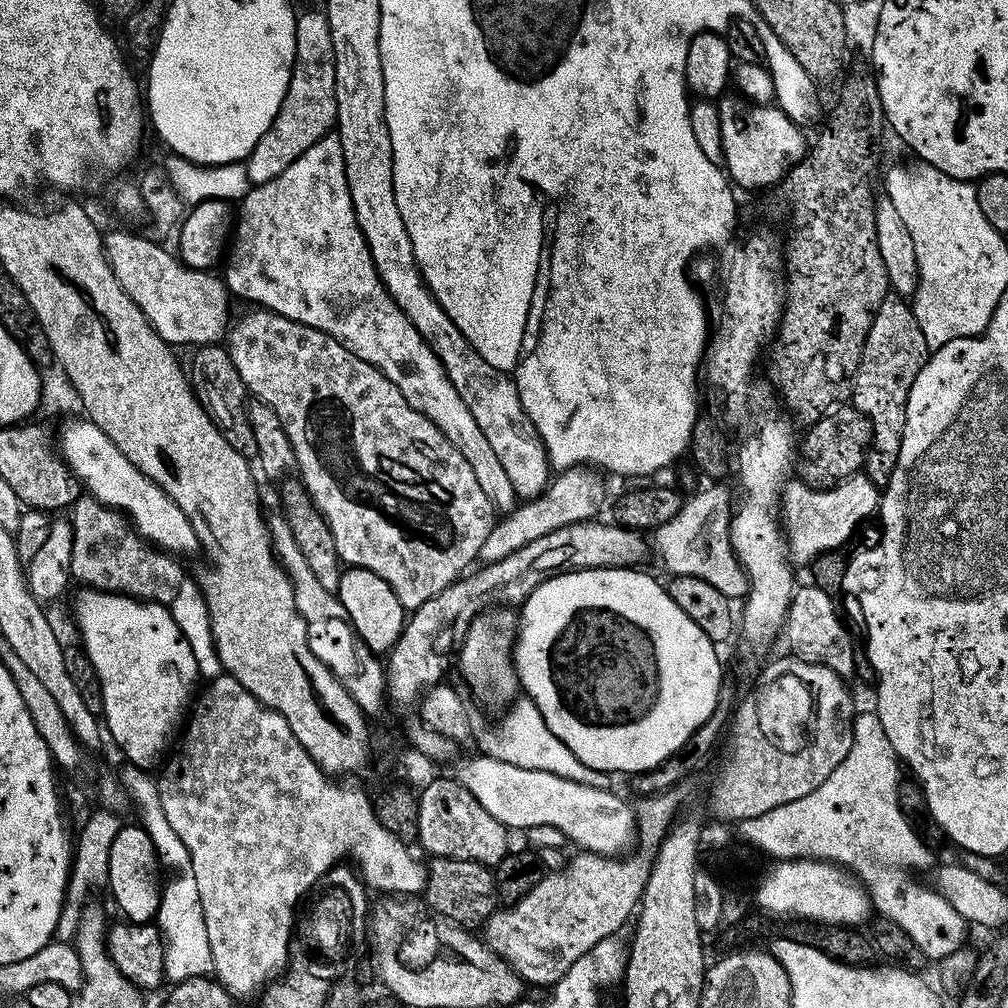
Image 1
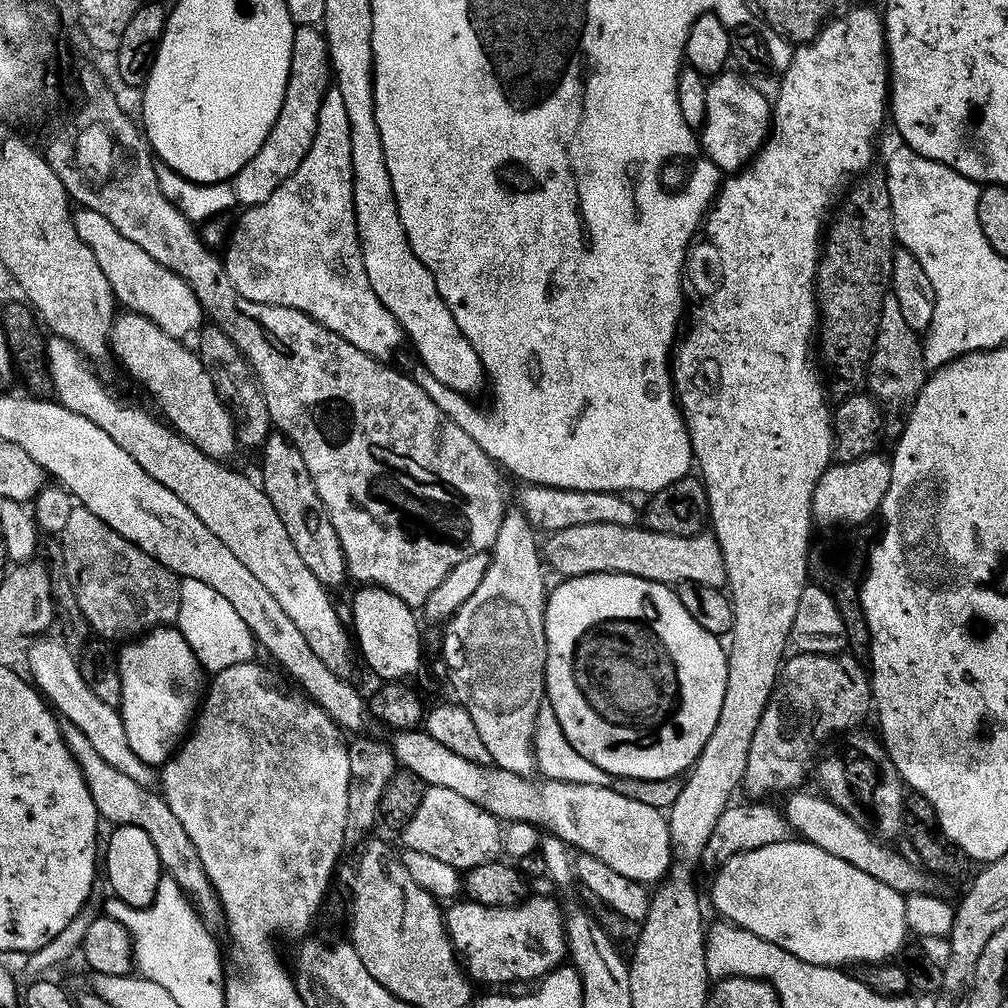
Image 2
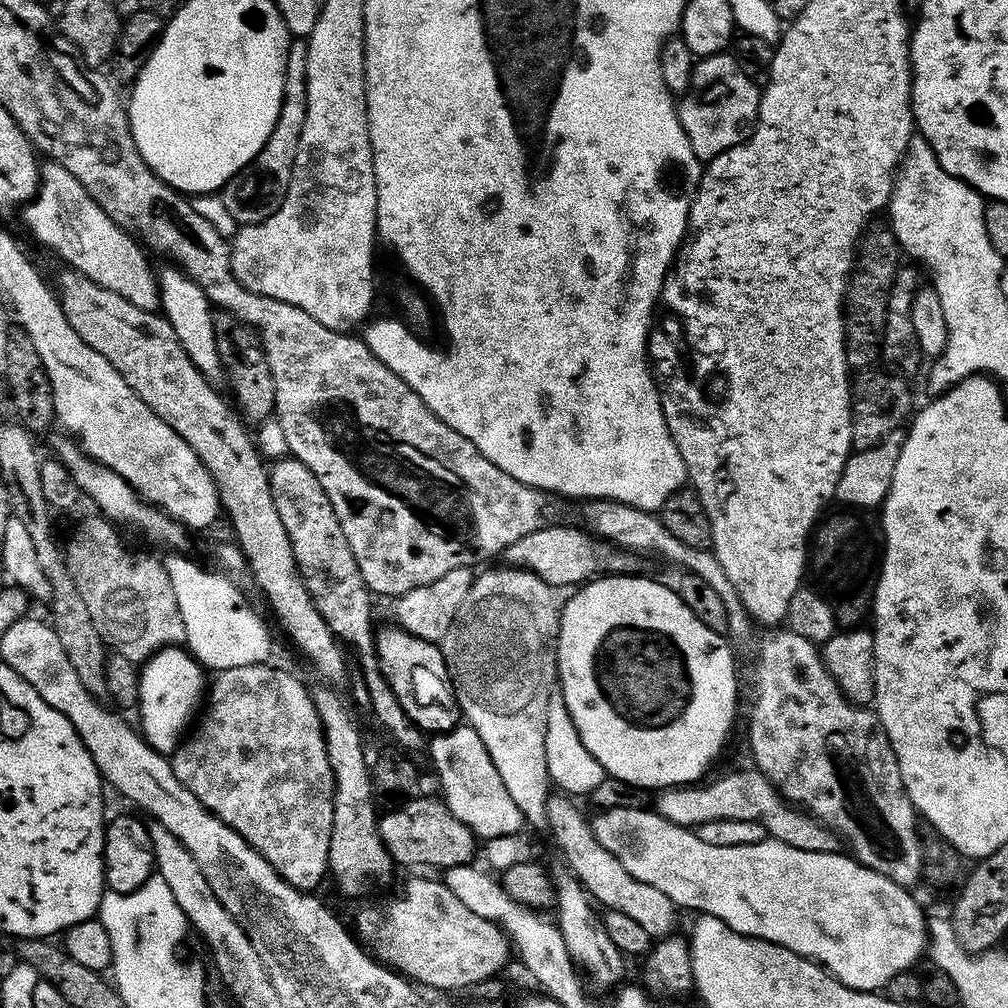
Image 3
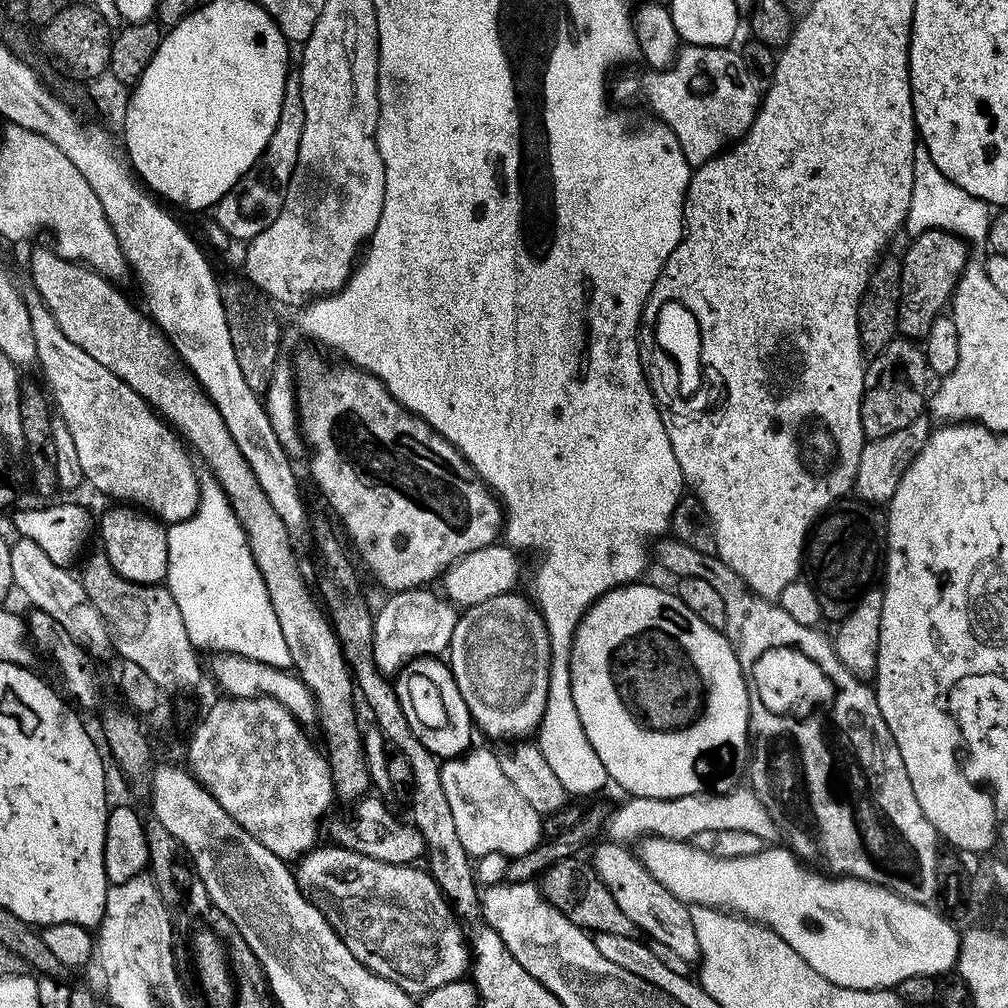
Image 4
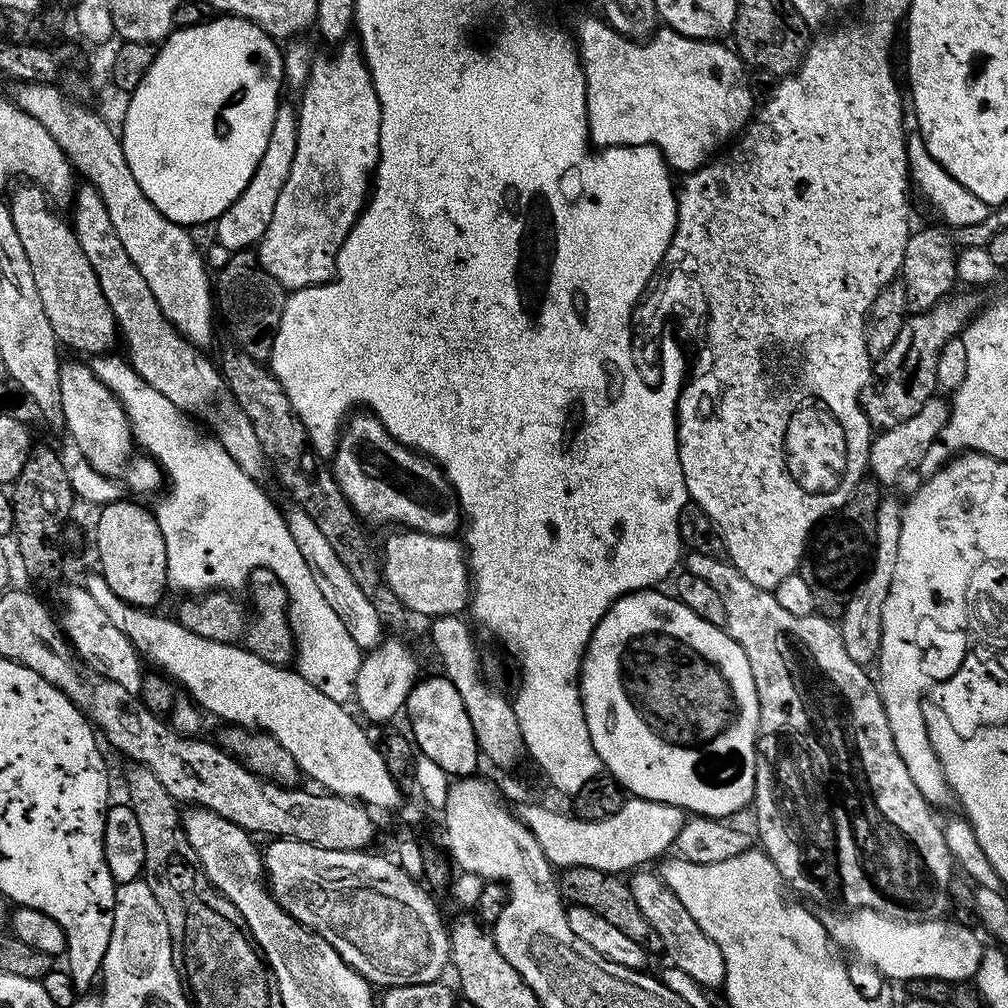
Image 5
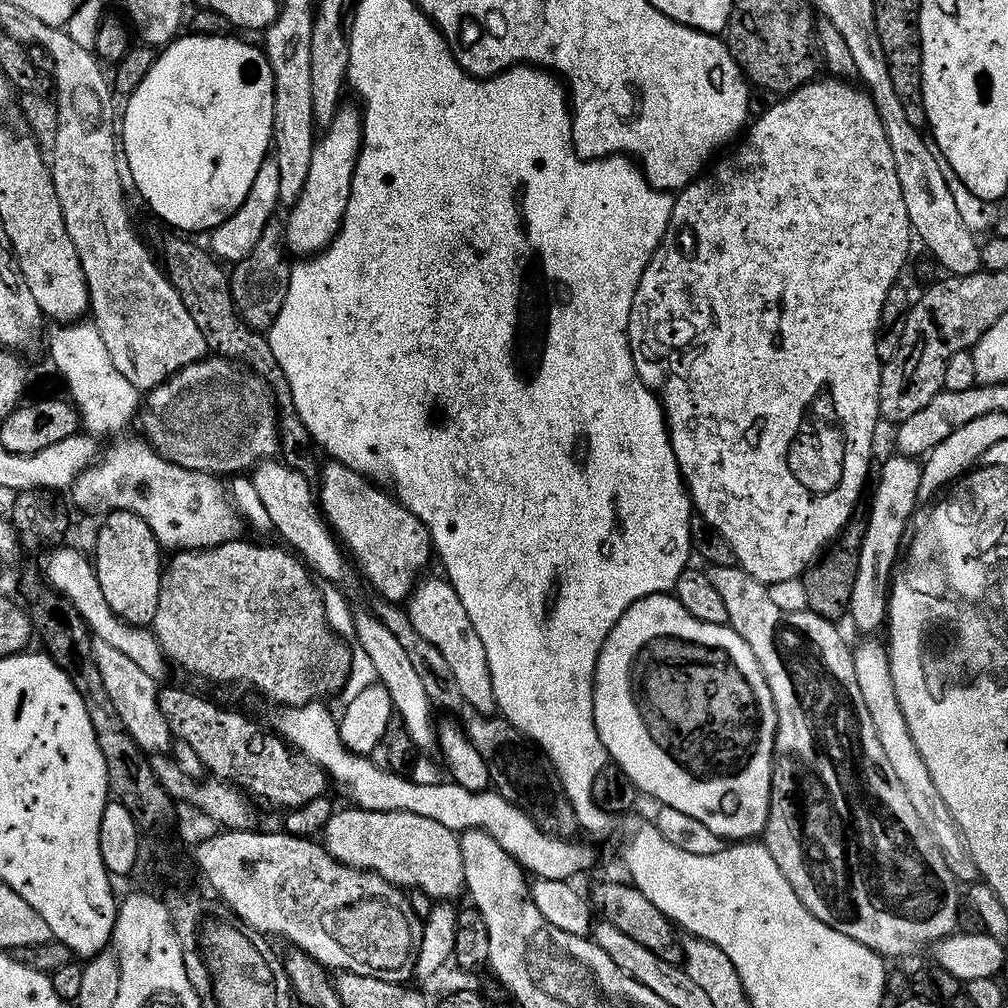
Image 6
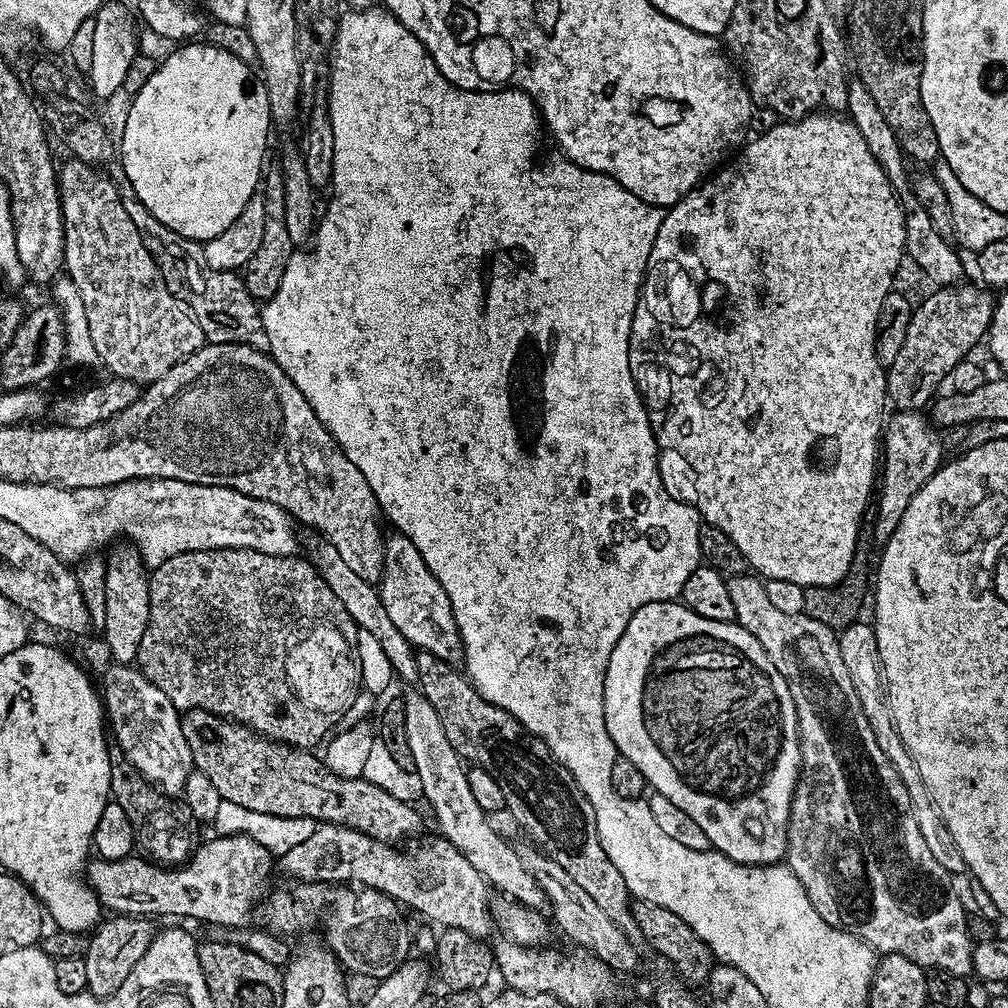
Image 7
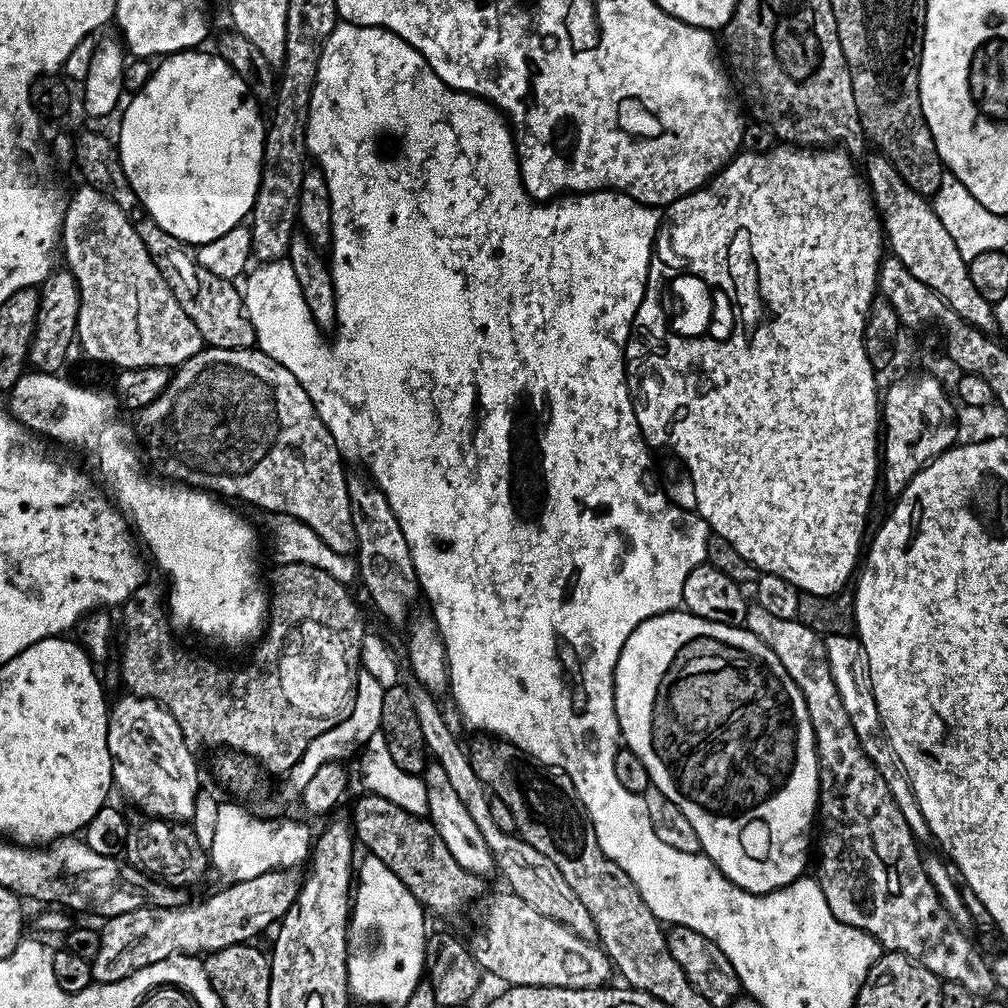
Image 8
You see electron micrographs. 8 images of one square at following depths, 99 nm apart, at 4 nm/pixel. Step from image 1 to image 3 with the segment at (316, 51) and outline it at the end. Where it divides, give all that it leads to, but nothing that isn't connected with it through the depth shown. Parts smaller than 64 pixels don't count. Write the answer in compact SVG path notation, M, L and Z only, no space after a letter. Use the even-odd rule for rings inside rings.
M296 38L289 43L284 71L284 101L274 122L274 130L270 130L270 138L264 143L256 159L247 168L231 176L222 189L226 210L230 210L237 225L260 224L270 218L270 214L274 214L278 206L282 206L282 198L290 186L294 158L298 158L298 142L302 138L302 126L306 122L307 49L307 43L303 39Z

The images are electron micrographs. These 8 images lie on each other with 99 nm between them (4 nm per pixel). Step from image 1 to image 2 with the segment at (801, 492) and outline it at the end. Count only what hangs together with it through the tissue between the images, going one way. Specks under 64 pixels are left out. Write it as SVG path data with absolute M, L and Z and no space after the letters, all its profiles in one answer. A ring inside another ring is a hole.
M871 452L850 463L829 465L819 479L811 498L812 518L820 527L844 522L862 522L883 507L886 490L890 486L891 463L878 452Z

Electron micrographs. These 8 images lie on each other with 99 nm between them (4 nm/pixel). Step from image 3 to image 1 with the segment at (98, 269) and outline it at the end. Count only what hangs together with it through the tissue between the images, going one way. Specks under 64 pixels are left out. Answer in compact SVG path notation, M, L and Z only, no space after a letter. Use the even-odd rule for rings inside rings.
M112 232L104 236L104 252L114 270L114 278L118 278L122 290L134 298L138 310L146 314L167 344L203 346L223 341L230 328L230 293L223 279L208 270L188 269L179 255L172 253L171 256L164 246L144 234Z

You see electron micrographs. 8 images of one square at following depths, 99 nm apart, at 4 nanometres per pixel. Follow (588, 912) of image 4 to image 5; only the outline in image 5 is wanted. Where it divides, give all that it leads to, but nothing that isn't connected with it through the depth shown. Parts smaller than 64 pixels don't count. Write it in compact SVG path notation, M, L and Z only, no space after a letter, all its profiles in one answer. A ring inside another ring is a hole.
M574 866L563 869L558 881L563 899L569 905L586 906L594 910L594 914L602 914L606 922L612 923L617 930L622 930L622 934L634 938L634 942L638 942L638 946L642 946L649 954L664 952L662 938L658 938L658 930L654 930L650 922L646 922L642 910L638 910L638 904L634 902L634 896L630 894L627 883L619 875L594 870L590 866Z

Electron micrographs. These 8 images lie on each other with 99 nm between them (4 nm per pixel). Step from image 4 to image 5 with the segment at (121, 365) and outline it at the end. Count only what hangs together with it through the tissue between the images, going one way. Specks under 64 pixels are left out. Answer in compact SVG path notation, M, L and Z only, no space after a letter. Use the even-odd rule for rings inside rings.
M31 182L13 187L12 200L8 209L22 241L22 250L26 250L26 259L30 262L30 271L34 274L34 283L38 285L38 298L42 298L42 310L50 318L57 341L61 345L69 344L76 352L104 354L118 344L116 319L110 306L98 286L98 278L90 266L90 258L82 254L82 246L76 237L76 229L67 219L55 212L53 201L47 192L37 188Z

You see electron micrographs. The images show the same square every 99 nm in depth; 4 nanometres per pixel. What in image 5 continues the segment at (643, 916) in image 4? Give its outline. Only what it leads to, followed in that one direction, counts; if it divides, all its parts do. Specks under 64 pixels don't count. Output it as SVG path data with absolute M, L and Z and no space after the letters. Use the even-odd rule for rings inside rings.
M652 870L633 871L627 885L646 922L650 922L654 930L658 930L658 938L662 938L664 952L672 959L669 960L671 967L690 974L690 978L694 978L694 982L698 982L705 990L719 989L726 978L726 958L722 958L722 950L718 950L718 942L707 936L702 926L694 922L694 918L690 918L690 913L686 910L686 906L682 906L682 902L678 902L674 890L665 886L663 879L657 873L655 876L648 871Z

